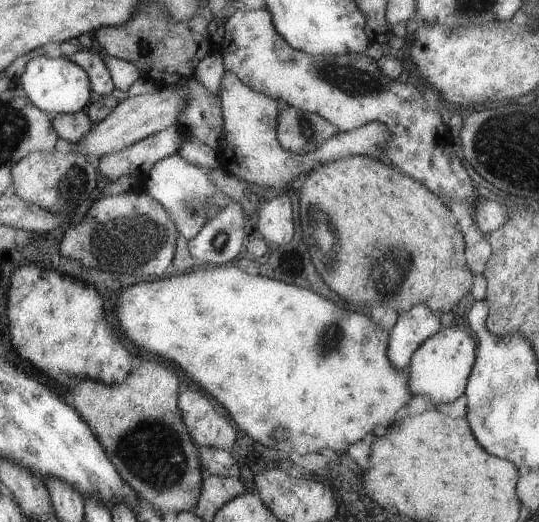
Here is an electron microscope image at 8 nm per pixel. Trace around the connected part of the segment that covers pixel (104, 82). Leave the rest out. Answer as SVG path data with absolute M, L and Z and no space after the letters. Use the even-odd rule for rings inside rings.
M79 48L77 52L69 55L68 59L86 72L94 97L107 96L115 89L109 71L98 54Z

